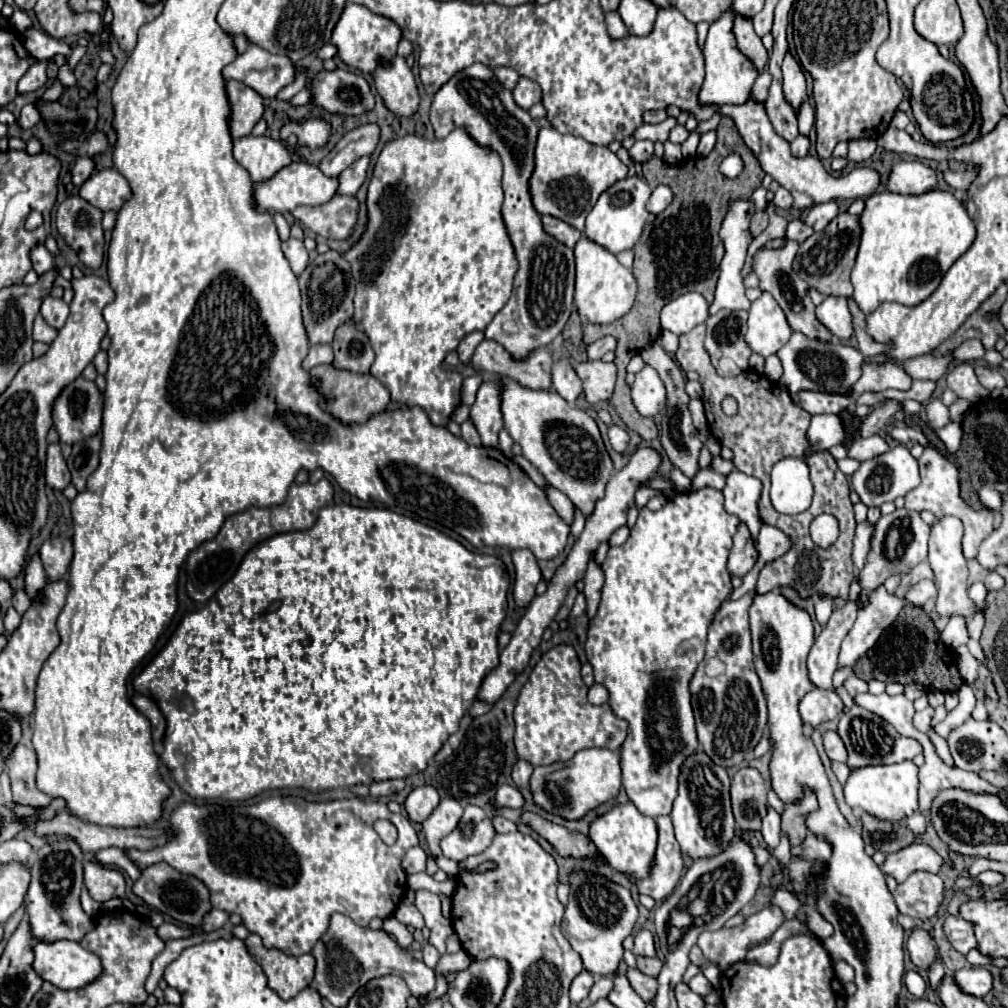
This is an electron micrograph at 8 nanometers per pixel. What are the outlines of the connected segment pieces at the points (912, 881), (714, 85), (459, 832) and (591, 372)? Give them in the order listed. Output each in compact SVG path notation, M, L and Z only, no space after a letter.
M914 872L894 890L896 906L902 914L928 920L936 914L944 896L944 884L940 876L932 872Z
M732 10L722 12L722 16L710 24L710 30L702 48L704 58L706 58L706 78L700 90L702 104L742 104L750 96L752 84L758 76L758 68L752 64L752 60L738 50L732 28L734 28Z
M466 806L456 830L440 840L440 848L446 858L460 862L472 854L480 854L486 846L490 846L494 834L496 832L490 814L478 806Z
M590 360L590 362L578 362L576 374L584 384L584 396L590 404L602 404L608 402L614 394L616 384L616 364Z

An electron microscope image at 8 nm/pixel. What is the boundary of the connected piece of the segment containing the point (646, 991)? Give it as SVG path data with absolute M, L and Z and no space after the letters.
M628 968L626 976L628 976L632 988L634 988L646 1002L650 1002L650 1000L656 996L656 978L646 976L646 974L642 974L642 972L636 970L636 968Z

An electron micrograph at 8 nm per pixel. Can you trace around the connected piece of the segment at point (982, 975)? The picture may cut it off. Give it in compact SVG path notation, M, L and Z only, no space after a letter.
M964 968L954 972L952 978L958 984L958 988L970 996L982 998L992 988L992 974L984 968Z

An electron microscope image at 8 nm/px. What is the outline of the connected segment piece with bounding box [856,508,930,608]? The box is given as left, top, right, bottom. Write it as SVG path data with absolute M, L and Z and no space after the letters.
M898 508L888 516L882 516L876 526L874 526L874 536L870 540L870 550L866 556L866 564L864 568L858 572L858 580L860 580L860 596L858 596L858 608L868 606L868 596L884 584L884 580L888 576L894 574L908 574L908 570L912 570L918 562L922 562L928 554L928 534L930 534L930 526L920 518L918 512L906 510L906 508Z

